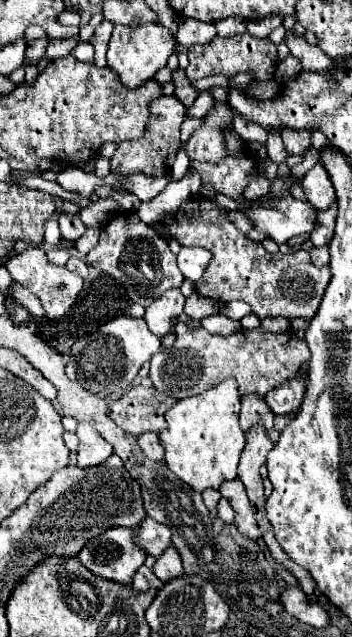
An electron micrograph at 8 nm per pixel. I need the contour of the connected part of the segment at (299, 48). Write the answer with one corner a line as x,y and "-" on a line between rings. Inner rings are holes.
287,31
285,43
291,49
291,55
301,61
305,71
323,71
325,67
329,67
329,59
325,59
321,49
307,45
305,39
293,35
293,31

